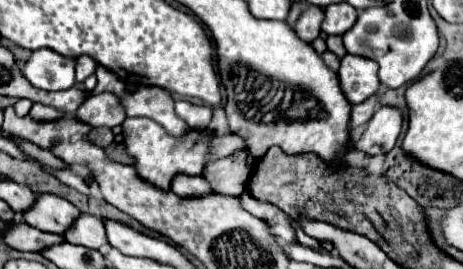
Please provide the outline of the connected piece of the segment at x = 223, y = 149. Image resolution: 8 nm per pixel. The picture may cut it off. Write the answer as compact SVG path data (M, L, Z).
M132 117L122 123L122 135L124 135L124 145L130 157L134 157L134 167L136 173L144 181L152 181L156 189L170 191L170 183L176 175L202 175L204 167L214 159L228 157L236 151L246 149L246 141L234 133L228 133L224 137L212 135L208 129L194 131L190 129L188 133L180 137L172 137L166 133L164 127L160 127L156 121L150 121L146 117Z

